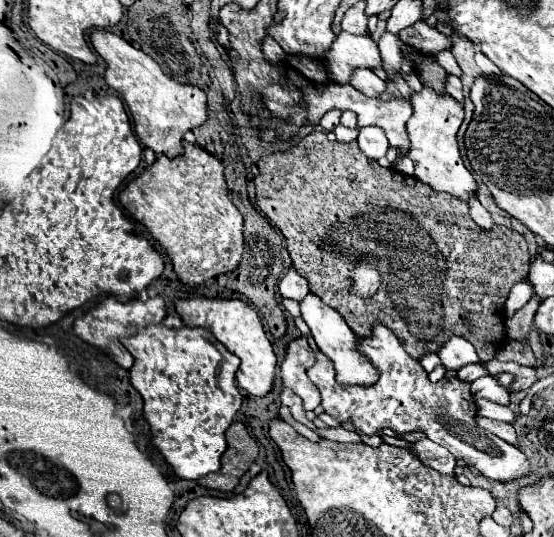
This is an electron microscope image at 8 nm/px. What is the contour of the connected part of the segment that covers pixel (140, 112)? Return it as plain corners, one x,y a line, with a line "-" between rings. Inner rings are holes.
96,30
90,36
94,50
106,60
104,80
110,88
120,92
124,104
130,110
136,136
156,154
180,156
184,154
182,136
206,122
206,94
188,84
178,84
168,78
162,68
142,50
134,48
130,42
108,30

